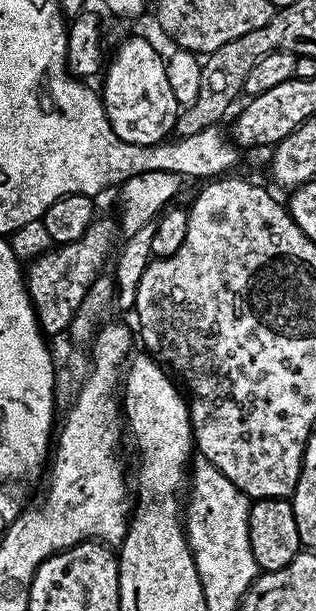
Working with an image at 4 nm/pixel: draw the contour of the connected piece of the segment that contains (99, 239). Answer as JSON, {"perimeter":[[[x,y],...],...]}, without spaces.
{"perimeter":[[[96,218],[89,226],[89,230],[85,230],[85,234],[81,234],[81,238],[77,238],[77,242],[72,244],[60,244],[52,247],[50,250],[38,255],[34,260],[30,261],[25,268],[25,283],[27,285],[27,293],[31,295],[31,304],[35,307],[35,316],[39,320],[39,327],[44,333],[64,332],[70,329],[71,322],[75,315],[79,313],[79,309],[83,306],[83,300],[87,296],[87,290],[100,279],[103,263],[107,260],[107,255],[111,252],[111,247],[115,244],[115,228],[117,232],[117,224],[114,219],[103,220]]]}

